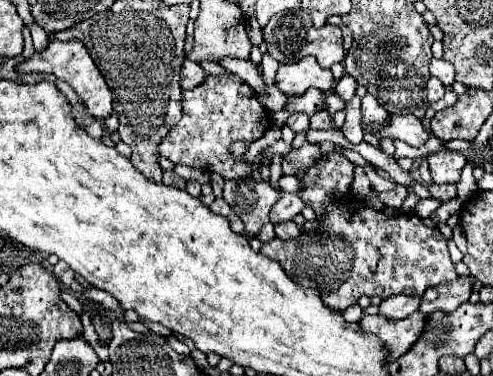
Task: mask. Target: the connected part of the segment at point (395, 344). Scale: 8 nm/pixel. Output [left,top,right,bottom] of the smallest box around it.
[360,312,426,360]

